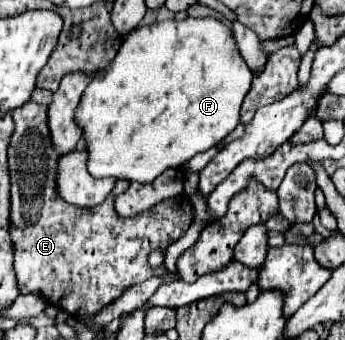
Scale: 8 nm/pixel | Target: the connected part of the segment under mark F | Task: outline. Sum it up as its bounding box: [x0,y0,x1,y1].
[75,16,253,184]

